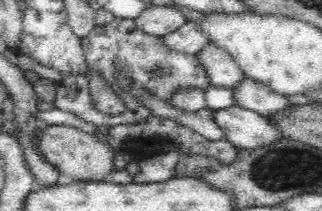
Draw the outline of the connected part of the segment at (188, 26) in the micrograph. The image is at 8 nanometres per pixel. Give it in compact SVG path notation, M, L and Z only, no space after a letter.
M186 21L183 26L179 26L177 30L165 34L159 39L165 49L186 55L197 54L205 44L209 43L209 39L201 33L201 29L193 21Z

